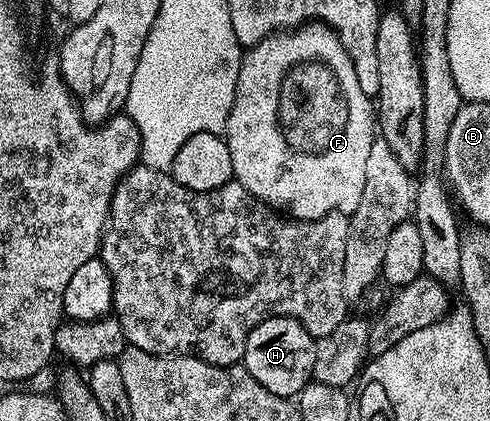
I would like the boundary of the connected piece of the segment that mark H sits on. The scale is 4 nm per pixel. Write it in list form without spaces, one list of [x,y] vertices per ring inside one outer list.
[[[271,315],[249,330],[243,366],[251,373],[251,377],[255,377],[255,381],[259,381],[259,385],[263,385],[263,389],[271,389],[271,393],[276,395],[297,397],[311,382],[316,356],[316,342],[298,319]]]

